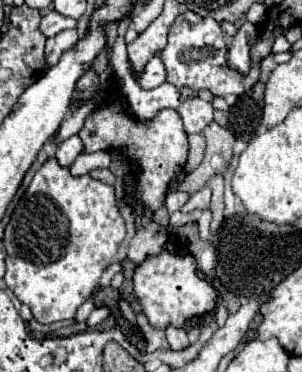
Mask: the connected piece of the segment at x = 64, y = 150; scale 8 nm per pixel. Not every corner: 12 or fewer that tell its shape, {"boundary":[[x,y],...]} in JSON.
{"boundary":[[73,135],[59,145],[55,157],[71,165],[83,151],[83,141]]}

